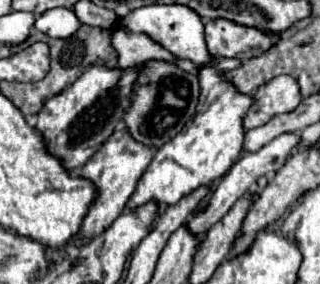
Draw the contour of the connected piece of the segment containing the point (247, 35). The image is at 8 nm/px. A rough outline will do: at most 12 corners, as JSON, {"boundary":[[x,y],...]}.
{"boundary":[[215,18],[205,40],[215,58],[253,58],[283,34]]}

